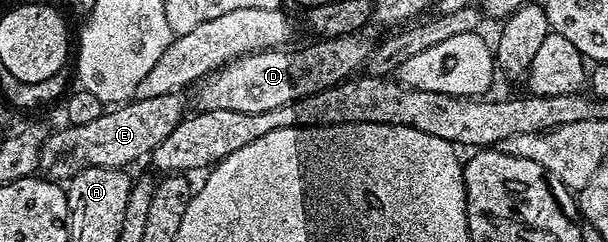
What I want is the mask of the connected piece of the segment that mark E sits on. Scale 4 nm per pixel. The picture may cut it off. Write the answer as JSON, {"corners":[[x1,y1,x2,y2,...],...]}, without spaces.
{"corners":[[181,91,160,94,156,98,134,98,103,111,96,122,84,122,84,126,69,126,54,132,43,142,41,159,58,160,70,155,77,163,92,168,121,168,133,165,141,155,150,156,154,148,184,119,186,104]]}

